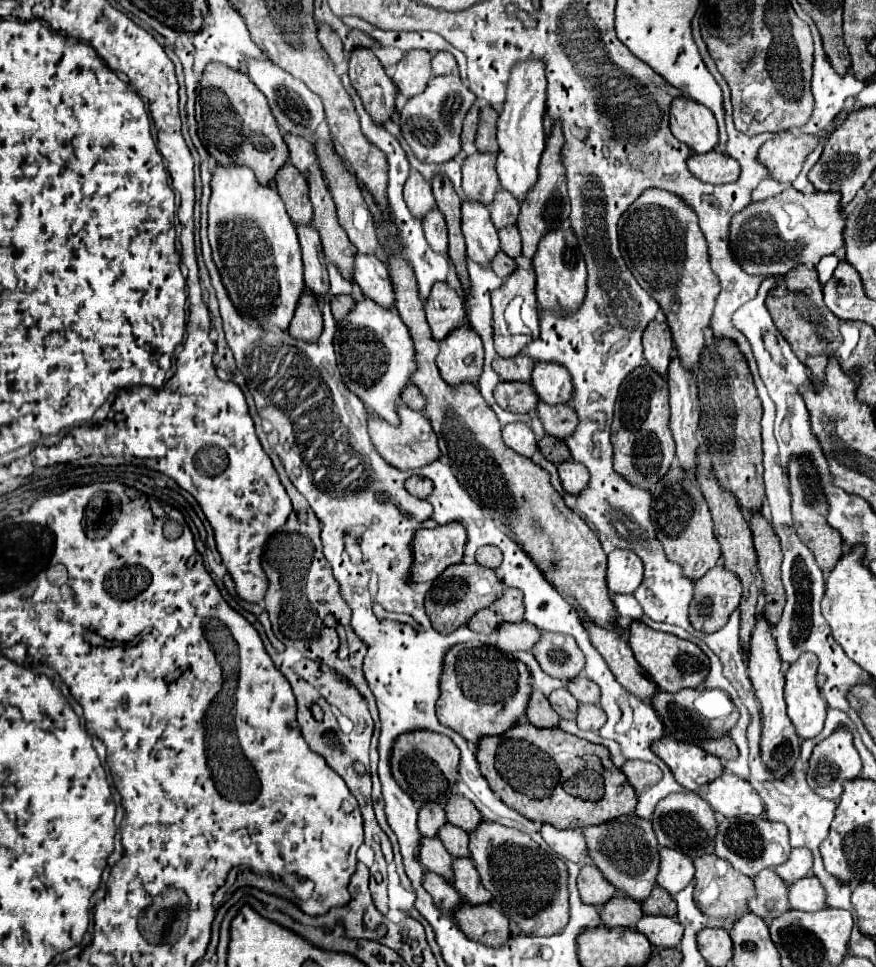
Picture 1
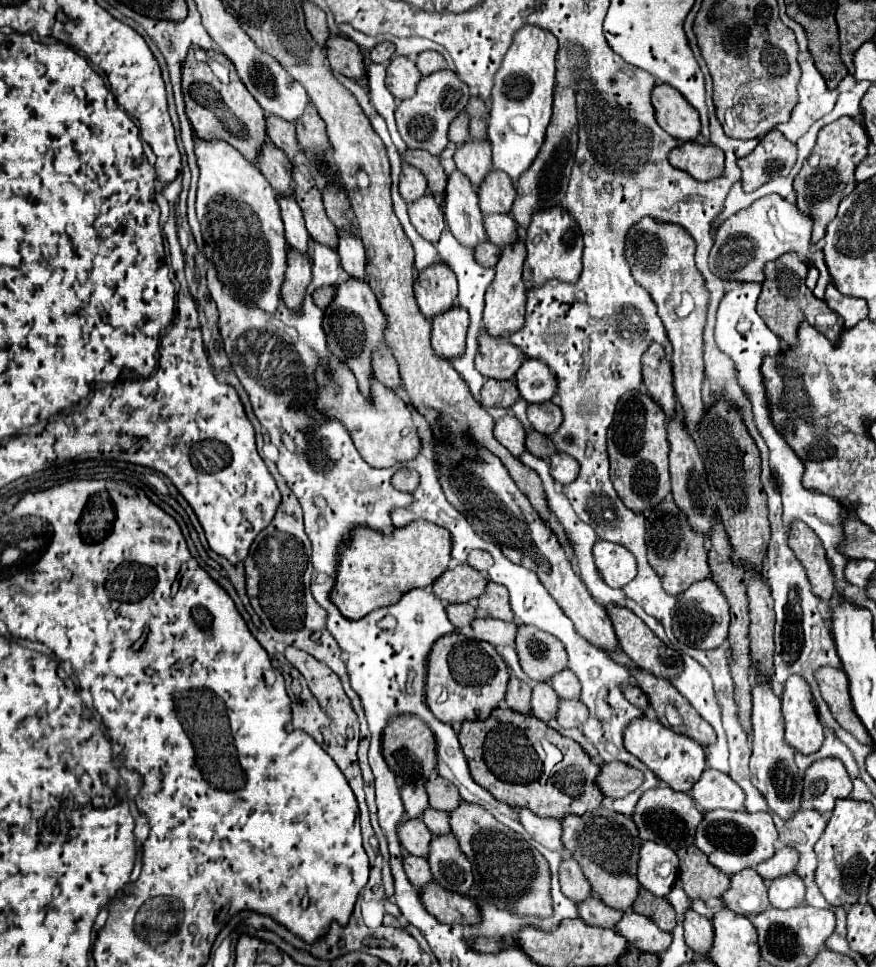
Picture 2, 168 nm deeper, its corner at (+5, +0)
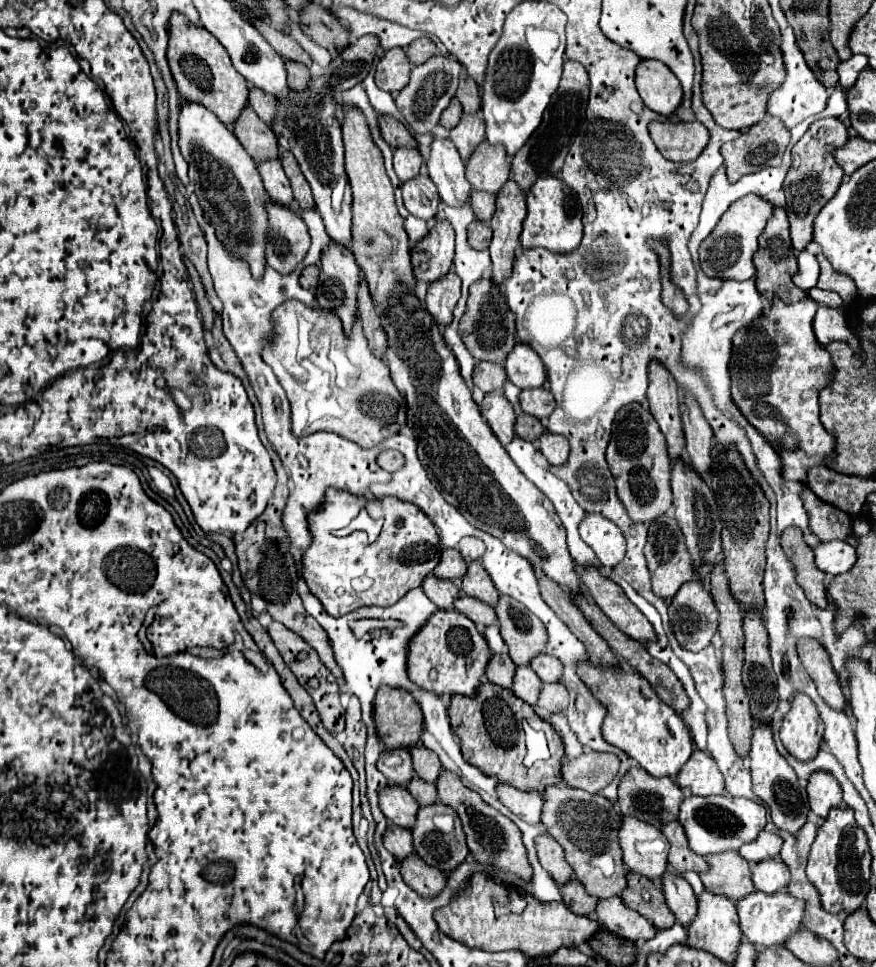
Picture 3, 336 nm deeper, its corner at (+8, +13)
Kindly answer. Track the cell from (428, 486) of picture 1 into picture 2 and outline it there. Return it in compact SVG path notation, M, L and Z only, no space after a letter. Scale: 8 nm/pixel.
M400 468L394 476L392 476L392 486L400 492L414 492L416 486L420 482L420 476L418 472L414 470L408 470L408 468Z

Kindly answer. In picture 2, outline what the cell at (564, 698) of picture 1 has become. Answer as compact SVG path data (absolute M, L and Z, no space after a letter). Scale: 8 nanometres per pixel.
M540 682L532 688L532 700L530 700L530 706L532 706L532 714L542 720L542 722L548 722L554 718L554 710L558 708L558 698L554 694L554 690L550 690L550 684L546 682Z

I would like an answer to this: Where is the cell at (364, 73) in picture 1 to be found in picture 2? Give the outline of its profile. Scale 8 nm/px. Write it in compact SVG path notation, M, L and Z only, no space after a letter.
M332 36L326 42L326 58L332 70L346 74L348 78L360 80L366 74L364 56L356 42L346 36Z

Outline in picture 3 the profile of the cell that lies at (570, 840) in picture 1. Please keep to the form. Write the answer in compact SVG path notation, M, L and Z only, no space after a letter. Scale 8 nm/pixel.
M499 783L497 785L497 793L501 803L511 809L511 813L515 813L517 817L521 817L523 821L531 823L531 825L539 825L541 823L541 813L543 813L543 799L537 791L519 791L511 785Z

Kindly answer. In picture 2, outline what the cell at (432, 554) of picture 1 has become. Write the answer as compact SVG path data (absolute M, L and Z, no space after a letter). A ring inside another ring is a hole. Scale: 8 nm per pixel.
M414 520L390 534L354 526L350 540L338 554L338 568L334 574L334 588L330 592L332 604L344 618L360 620L368 612L396 604L406 592L430 586L450 562L450 532L426 520ZM388 564L386 572L382 566Z

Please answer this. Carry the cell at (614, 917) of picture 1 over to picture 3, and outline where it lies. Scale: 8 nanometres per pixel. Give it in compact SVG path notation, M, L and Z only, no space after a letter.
M571 879L563 885L563 901L577 915L591 915L595 911L595 905L599 903L599 899L591 897L577 879Z

